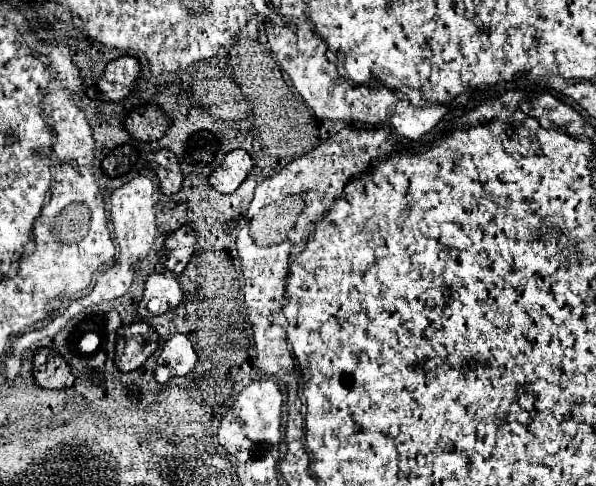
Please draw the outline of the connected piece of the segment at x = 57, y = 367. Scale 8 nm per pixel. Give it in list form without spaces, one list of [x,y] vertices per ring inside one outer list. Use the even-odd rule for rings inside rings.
[[[38,349],[32,361],[34,383],[42,389],[66,389],[74,383],[74,375],[64,357],[52,349]]]

